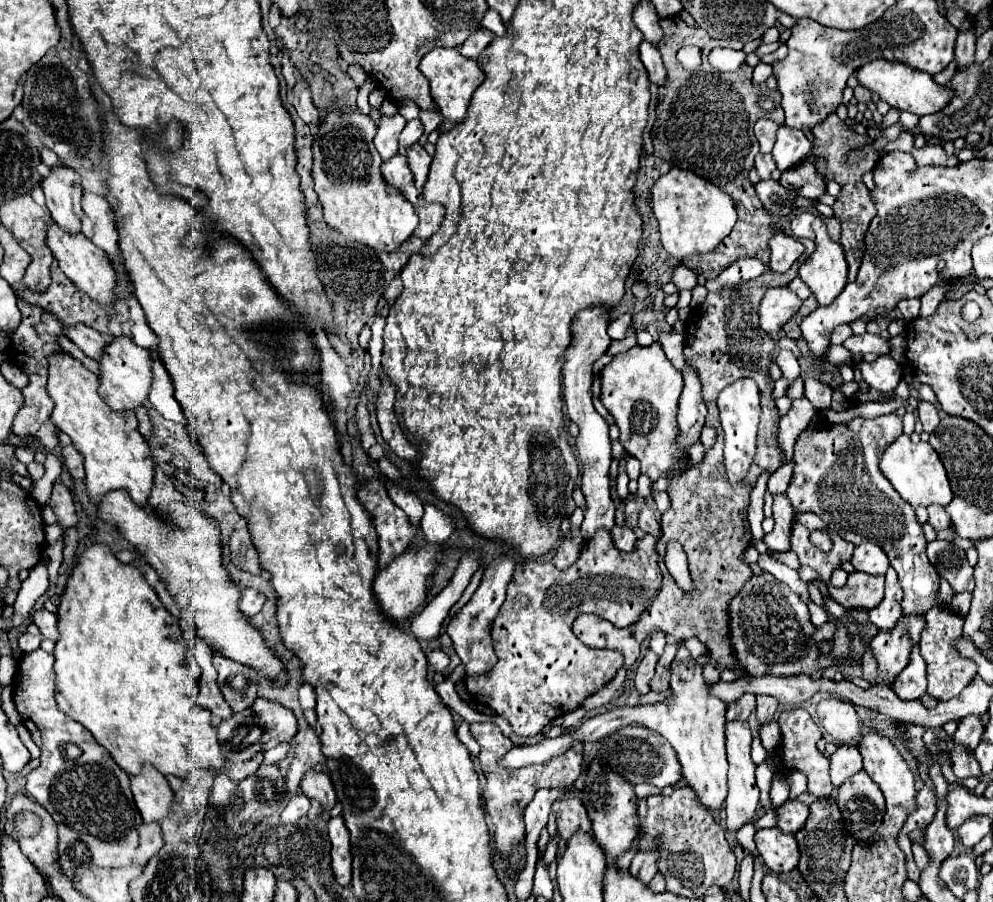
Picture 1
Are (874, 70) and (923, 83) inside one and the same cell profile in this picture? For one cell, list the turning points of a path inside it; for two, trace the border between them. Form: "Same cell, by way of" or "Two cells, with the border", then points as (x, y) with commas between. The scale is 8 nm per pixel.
Same cell, by way of (899, 85)

